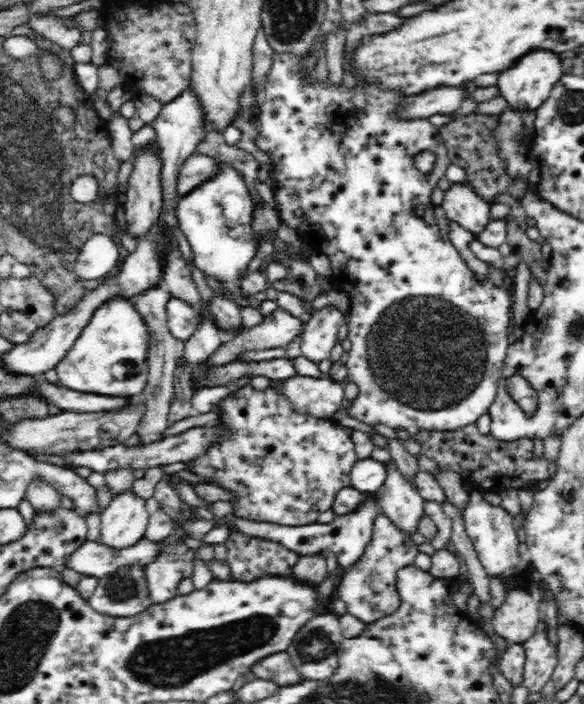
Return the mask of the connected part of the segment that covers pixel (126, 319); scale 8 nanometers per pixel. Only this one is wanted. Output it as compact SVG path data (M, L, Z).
M110 296L110 299L104 300L91 314L91 319L81 330L72 348L54 366L59 385L83 393L128 398L139 395L144 390L148 380L147 352L150 348L150 331L134 300L133 296Z

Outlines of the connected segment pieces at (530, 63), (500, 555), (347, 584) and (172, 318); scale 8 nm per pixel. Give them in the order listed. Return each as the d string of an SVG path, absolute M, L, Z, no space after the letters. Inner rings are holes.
M530 49L525 55L520 56L518 60L514 60L514 64L510 64L510 68L506 68L497 77L500 95L518 113L531 109L536 110L546 100L546 97L550 96L550 91L554 88L554 84L562 77L563 62L560 59L560 54L556 51Z
M478 490L471 491L470 500L464 509L463 519L465 527L474 545L480 563L486 569L486 573L493 577L502 575L508 581L514 578L522 577L523 569L517 567L521 556L518 552L519 540L517 539L516 530L512 527L513 516L508 514L506 509L501 506L491 506L481 496Z
M384 514L378 515L374 520L373 533L365 549L363 557L354 566L340 573L341 579L336 592L338 598L346 603L348 614L362 623L371 623L398 610L401 598L397 591L397 573L402 568L415 564L420 551L409 534L394 526Z
M173 296L168 300L166 316L170 333L184 342L194 334L201 320L190 304Z

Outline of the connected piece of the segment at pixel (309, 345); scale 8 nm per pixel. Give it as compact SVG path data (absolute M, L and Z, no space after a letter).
M332 305L312 312L301 332L302 355L316 365L329 358L330 351L337 341L338 330L344 324L344 316L344 312Z

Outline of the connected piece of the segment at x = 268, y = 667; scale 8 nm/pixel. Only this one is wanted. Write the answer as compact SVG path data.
M287 650L257 660L251 666L251 671L258 678L274 681L276 686L299 683L304 679L291 661Z

